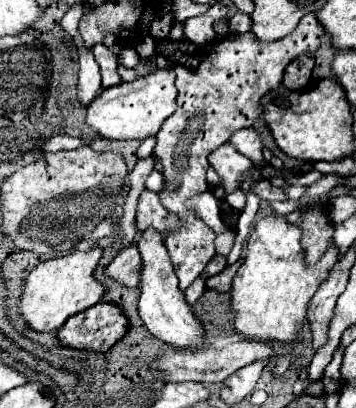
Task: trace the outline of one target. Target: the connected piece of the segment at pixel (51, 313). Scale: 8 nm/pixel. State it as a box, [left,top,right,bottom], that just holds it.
[21,247,105,331]

